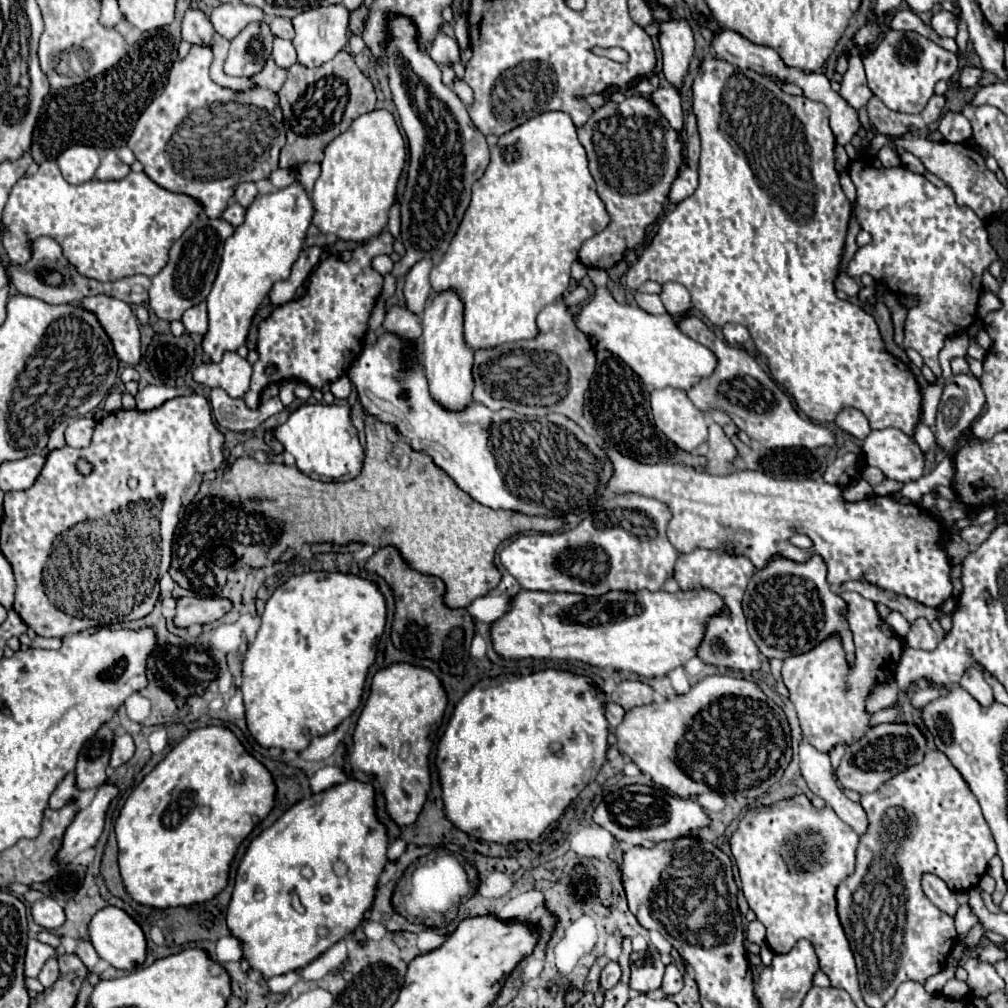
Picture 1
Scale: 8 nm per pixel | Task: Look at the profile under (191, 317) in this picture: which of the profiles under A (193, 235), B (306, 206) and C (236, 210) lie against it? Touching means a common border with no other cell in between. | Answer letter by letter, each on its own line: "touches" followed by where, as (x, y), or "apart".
A: touches (191, 306)
B: touches (207, 318)
C: apart

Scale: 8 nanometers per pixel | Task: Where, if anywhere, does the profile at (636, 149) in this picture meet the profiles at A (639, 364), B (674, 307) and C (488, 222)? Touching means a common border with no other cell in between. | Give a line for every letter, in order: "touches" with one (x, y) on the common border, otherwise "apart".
A: touches (598, 268)
B: apart
C: touches (596, 192)

